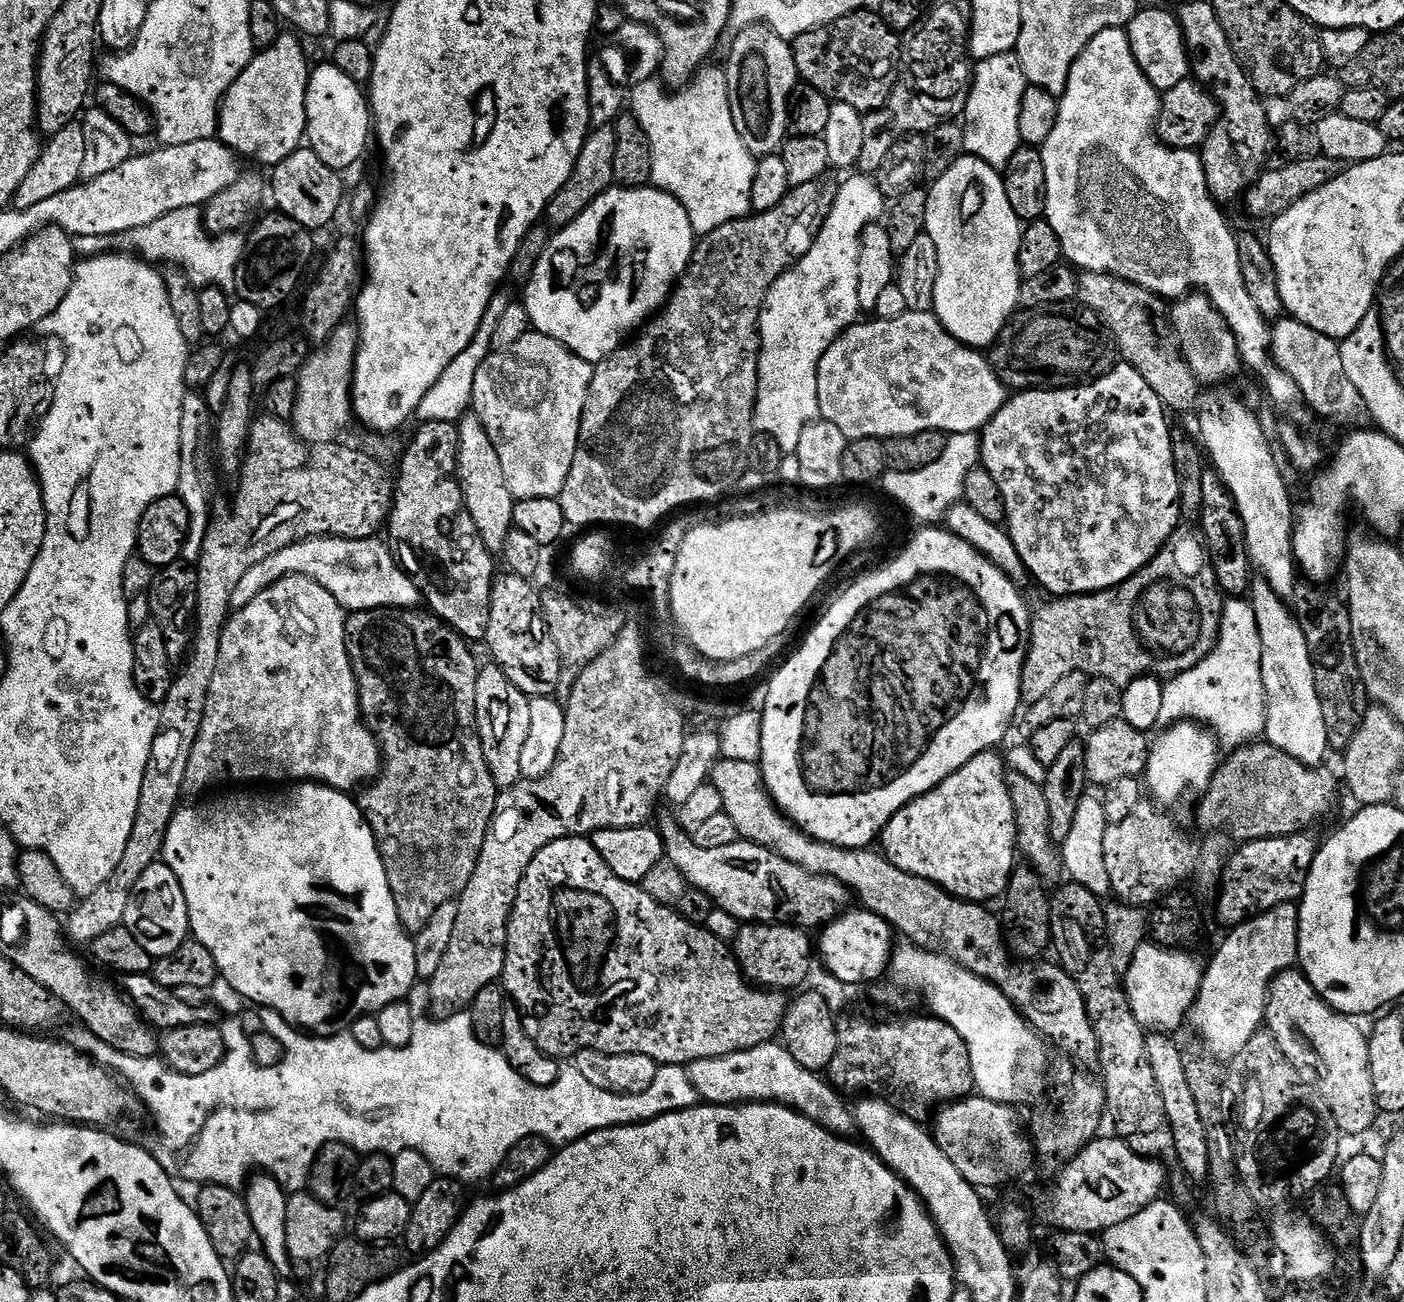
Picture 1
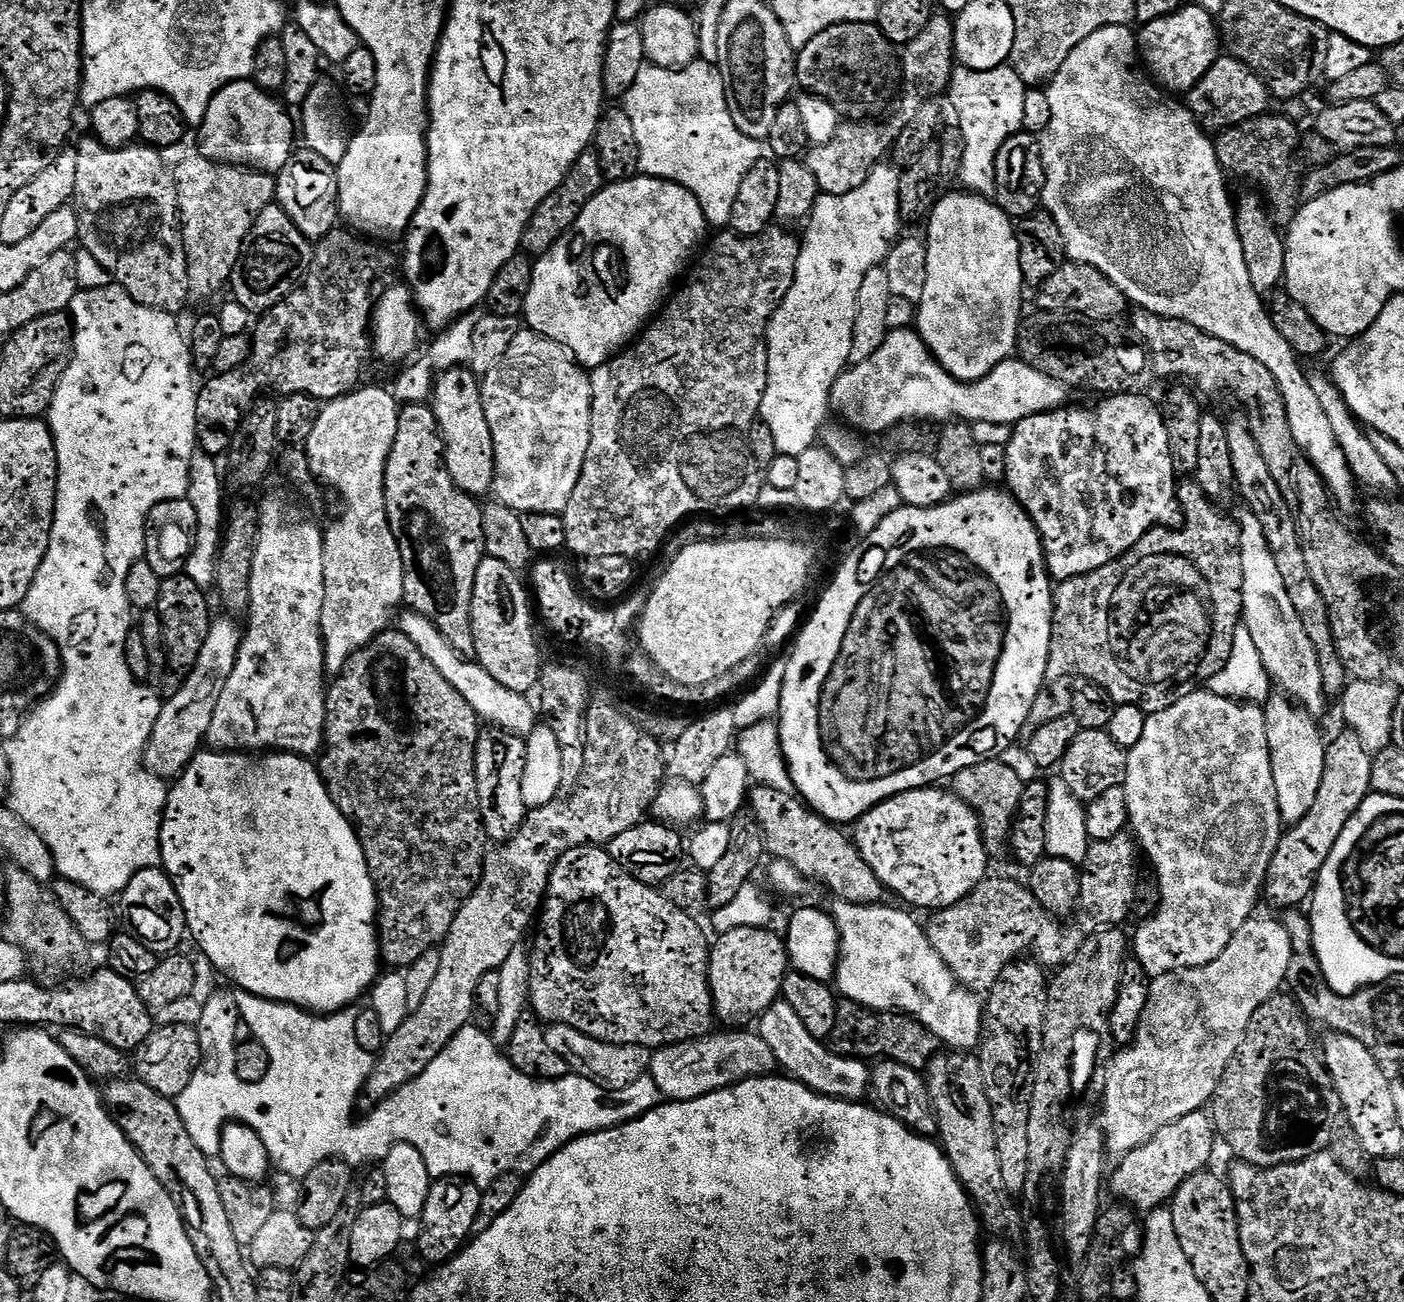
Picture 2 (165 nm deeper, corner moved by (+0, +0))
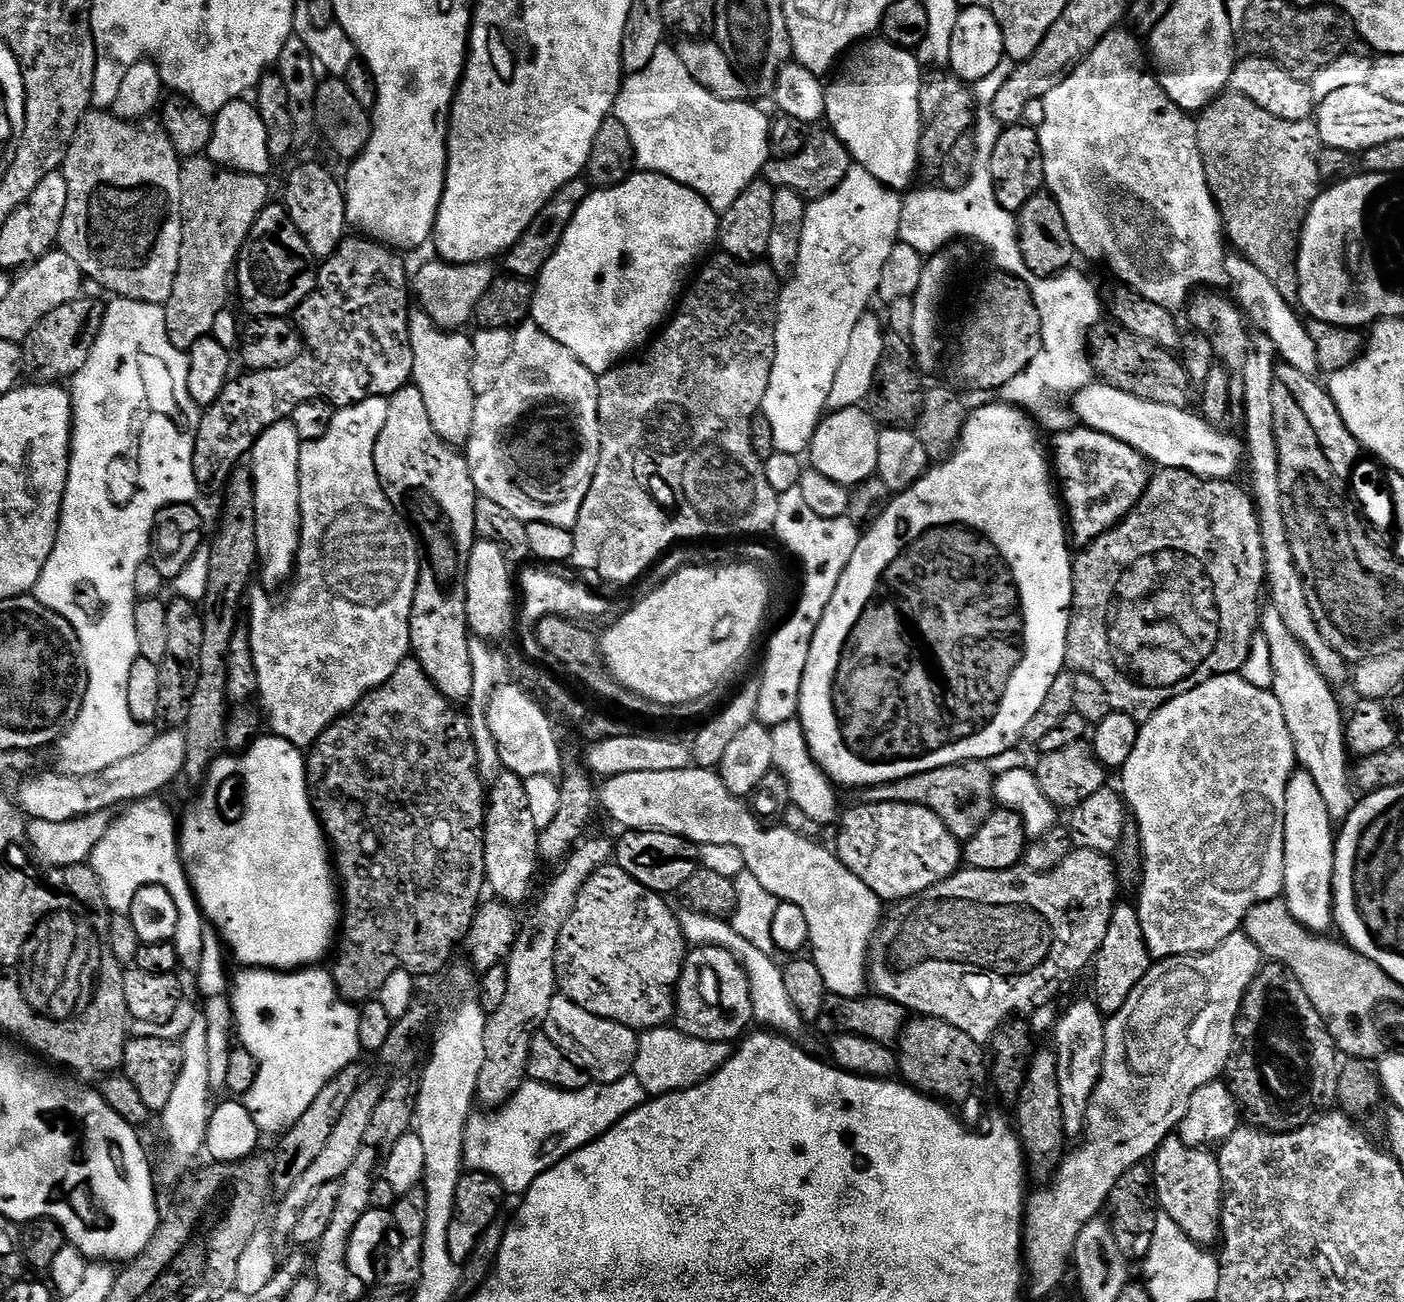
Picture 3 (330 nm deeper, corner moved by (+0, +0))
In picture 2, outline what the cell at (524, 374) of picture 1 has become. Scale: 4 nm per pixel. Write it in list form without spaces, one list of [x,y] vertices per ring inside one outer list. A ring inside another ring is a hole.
[[[521,330],[518,338],[514,338],[514,346],[506,350],[506,354],[482,377],[480,385],[482,394],[482,410],[486,410],[486,422],[490,422],[490,434],[494,438],[494,458],[496,459],[496,486],[495,499],[513,511],[523,514],[525,512],[555,512],[563,513],[570,502],[570,494],[574,494],[574,486],[578,486],[578,478],[582,474],[582,466],[586,462],[586,450],[590,450],[590,422],[592,421],[592,381],[589,373],[577,364],[568,349],[555,344],[553,340],[538,335],[531,330]]]

